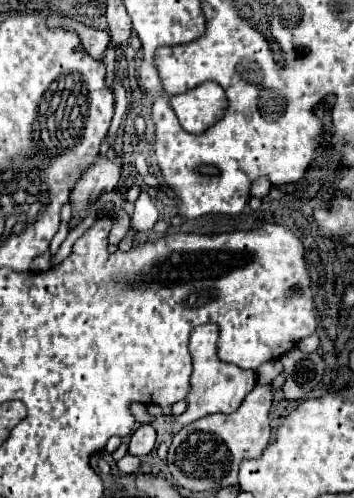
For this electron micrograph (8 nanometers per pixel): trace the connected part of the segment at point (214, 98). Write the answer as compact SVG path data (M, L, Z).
M202 83L198 91L188 91L184 95L172 97L172 109L176 111L180 125L188 133L204 133L222 113L226 111L224 89L216 83Z

